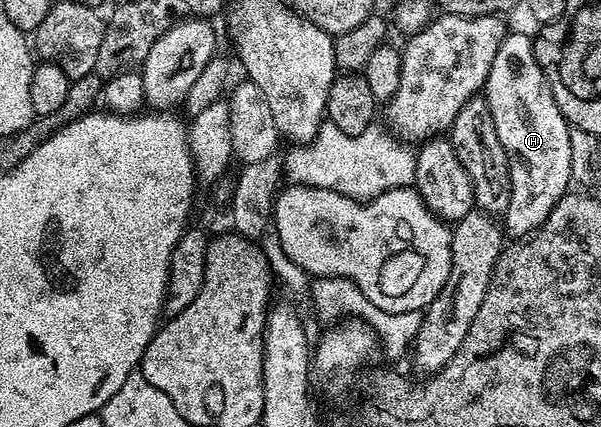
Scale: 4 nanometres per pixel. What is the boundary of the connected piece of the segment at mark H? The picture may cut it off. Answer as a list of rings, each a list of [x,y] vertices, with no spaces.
[[[511,32],[503,39],[501,48],[497,48],[497,56],[493,56],[493,68],[489,68],[485,97],[489,104],[489,112],[493,112],[493,128],[497,128],[497,140],[501,140],[501,148],[505,148],[507,153],[511,177],[511,195],[505,215],[505,230],[510,237],[512,234],[512,239],[523,240],[534,234],[538,226],[545,224],[549,212],[553,212],[557,200],[561,200],[561,196],[568,193],[570,186],[567,185],[573,182],[572,127],[561,112],[561,108],[557,108],[557,100],[549,88],[545,72],[541,64],[537,64],[532,35]]]

